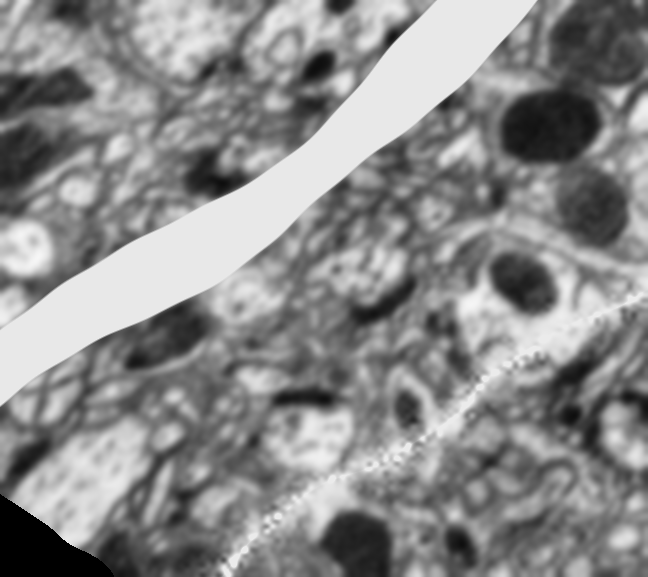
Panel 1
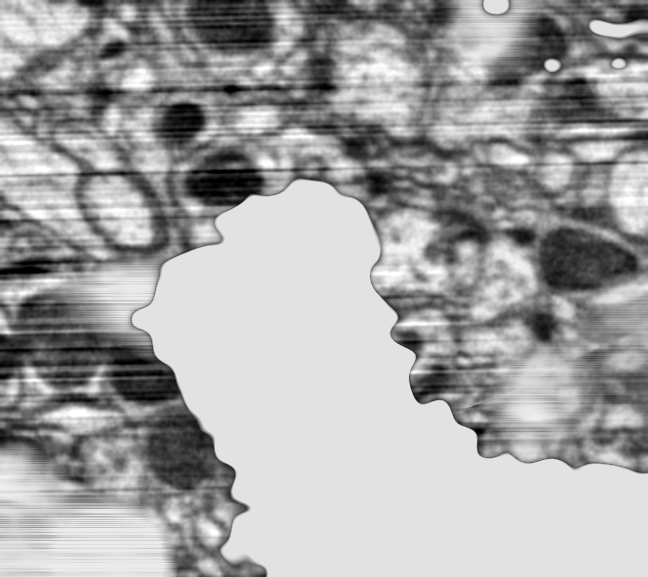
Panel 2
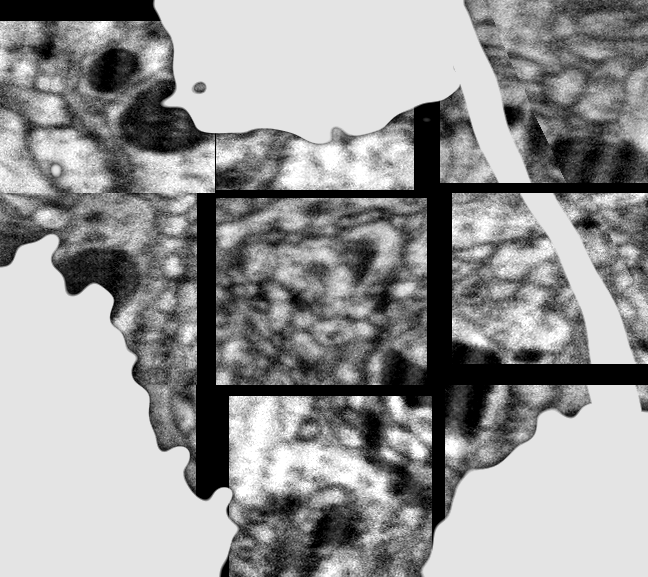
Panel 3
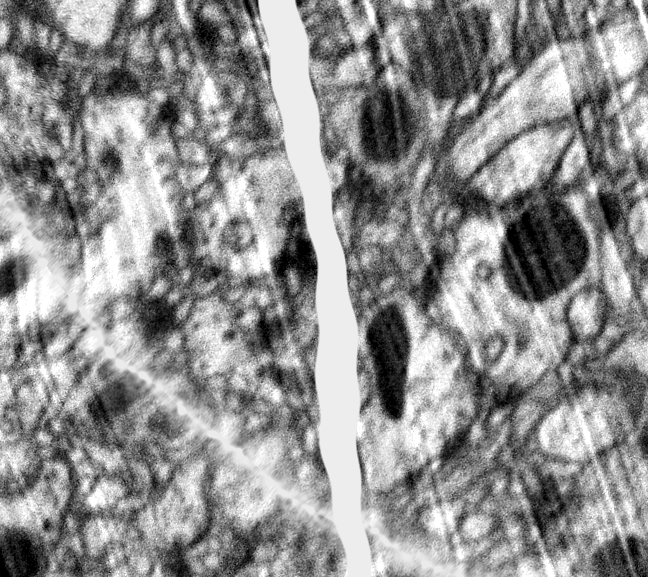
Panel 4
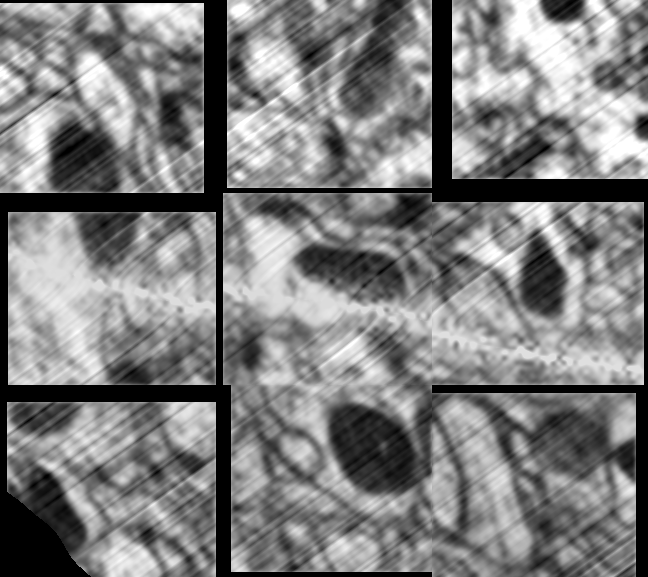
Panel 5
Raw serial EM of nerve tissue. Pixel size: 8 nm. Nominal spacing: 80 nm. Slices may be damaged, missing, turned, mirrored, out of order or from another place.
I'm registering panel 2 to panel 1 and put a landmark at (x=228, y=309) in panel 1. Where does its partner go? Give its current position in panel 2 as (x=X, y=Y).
(x=520, y=279)

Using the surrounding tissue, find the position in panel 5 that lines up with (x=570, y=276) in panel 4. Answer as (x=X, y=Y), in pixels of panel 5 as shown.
(x=343, y=461)

